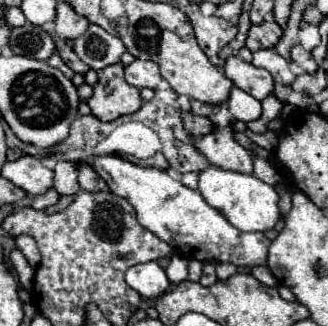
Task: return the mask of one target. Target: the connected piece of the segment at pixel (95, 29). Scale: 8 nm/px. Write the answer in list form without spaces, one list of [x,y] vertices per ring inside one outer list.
[[[90,24],[88,30],[74,40],[72,50],[78,54],[78,58],[90,66],[92,70],[102,70],[110,64],[120,62],[120,56],[126,52],[122,40],[118,36],[108,34],[104,28]]]

